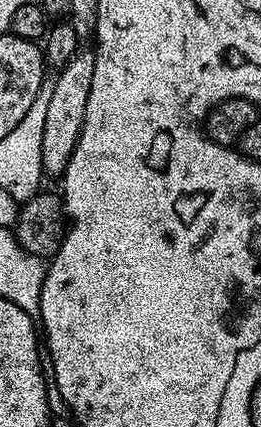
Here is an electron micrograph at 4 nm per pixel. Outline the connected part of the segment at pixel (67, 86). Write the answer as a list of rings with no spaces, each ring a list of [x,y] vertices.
[[[80,49],[64,67],[58,68],[55,84],[50,84],[53,98],[49,100],[49,110],[45,112],[45,137],[41,146],[41,165],[48,176],[62,176],[63,171],[69,165],[69,157],[73,157],[73,149],[77,149],[77,141],[81,137],[81,125],[85,125],[85,105],[89,102],[89,89],[93,85],[93,65],[95,64],[95,52],[91,49]]]

